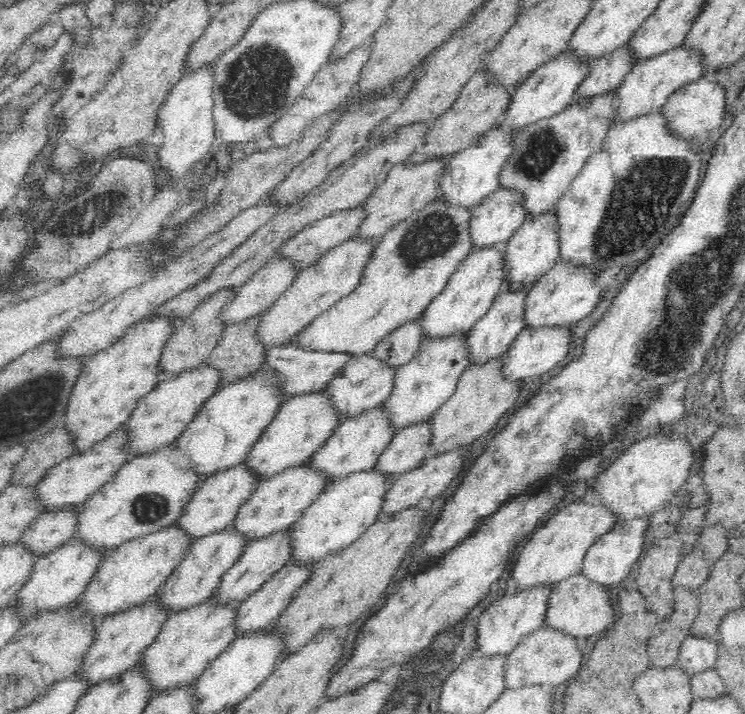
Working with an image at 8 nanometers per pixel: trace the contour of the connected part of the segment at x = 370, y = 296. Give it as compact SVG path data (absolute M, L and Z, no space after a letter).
M432 201L422 210L390 227L376 240L369 259L362 269L358 286L340 298L327 312L316 316L290 344L310 352L346 354L352 357L372 354L378 344L395 329L419 319L426 310L426 305L442 292L448 278L458 268L461 260L472 252L468 219L469 211L465 208L450 207Z

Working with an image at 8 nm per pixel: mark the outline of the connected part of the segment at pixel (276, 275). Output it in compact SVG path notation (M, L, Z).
M275 258L270 259L263 264L244 284L234 288L233 297L228 304L222 306L218 314L218 321L224 325L232 325L250 318L260 316L270 305L274 304L278 297L284 292L290 284L293 283L297 275L297 269L287 260Z

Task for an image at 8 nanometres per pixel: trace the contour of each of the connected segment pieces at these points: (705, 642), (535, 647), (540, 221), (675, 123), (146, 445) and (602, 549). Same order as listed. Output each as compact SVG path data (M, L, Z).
M692 634L686 636L678 650L678 664L689 672L712 669L717 659L717 641Z
M540 626L534 632L525 637L506 656L503 677L506 689L523 687L524 685L545 686L552 684L556 686L558 682L568 680L574 676L580 668L580 654L576 650L576 638L567 634L562 634L550 627Z
M554 212L524 220L502 247L503 284L500 292L522 292L556 264L559 259L557 232L558 225Z
M706 76L700 77L693 83L677 88L667 96L666 104L660 108L665 120L665 127L676 140L693 141L700 132L708 132L720 127L720 122L726 118L725 91L721 80L711 80Z
M199 365L175 377L160 379L154 390L138 399L134 410L122 426L122 431L125 431L126 435L123 450L128 460L172 446L194 418L198 408L220 388L218 379L220 379L218 371L205 365Z
M648 518L616 521L614 529L601 534L586 551L580 573L584 578L603 586L621 583L642 554L646 530L648 530Z

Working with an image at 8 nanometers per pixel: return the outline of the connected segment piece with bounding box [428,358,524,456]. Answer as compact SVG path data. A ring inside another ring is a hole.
M502 358L494 359L489 364L480 367L468 367L458 379L452 396L433 414L428 421L430 433L430 447L432 455L442 455L456 449L471 446L476 440L486 437L486 434L498 424L498 420L510 410L514 409L514 402L524 386L517 382L505 380L500 375Z

